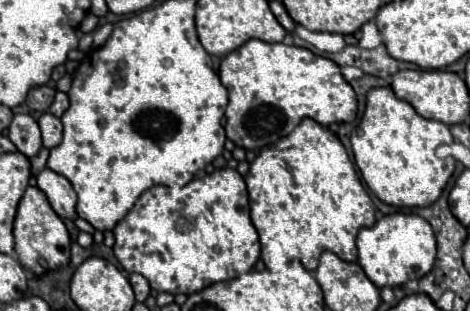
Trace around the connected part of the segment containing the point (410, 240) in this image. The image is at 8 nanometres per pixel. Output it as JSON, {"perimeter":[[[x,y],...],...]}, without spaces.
{"perimeter":[[[390,213],[376,225],[364,227],[356,237],[358,263],[376,287],[404,285],[410,279],[420,279],[432,269],[436,259],[436,239],[430,223],[416,213]]]}

